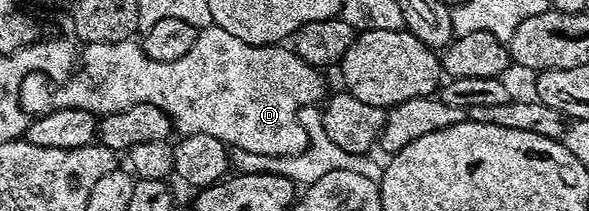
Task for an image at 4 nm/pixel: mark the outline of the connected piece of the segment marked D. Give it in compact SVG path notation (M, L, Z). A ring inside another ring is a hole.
M213 24L199 29L192 51L172 63L148 59L134 39L86 45L80 64L65 81L55 84L42 73L26 76L20 87L20 103L27 115L49 113L52 107L116 115L136 107L136 103L150 103L170 116L179 134L212 135L227 147L252 155L295 157L310 144L300 120L302 108L317 106L327 96L322 76L285 44L244 43L244 39L236 39L224 27Z

